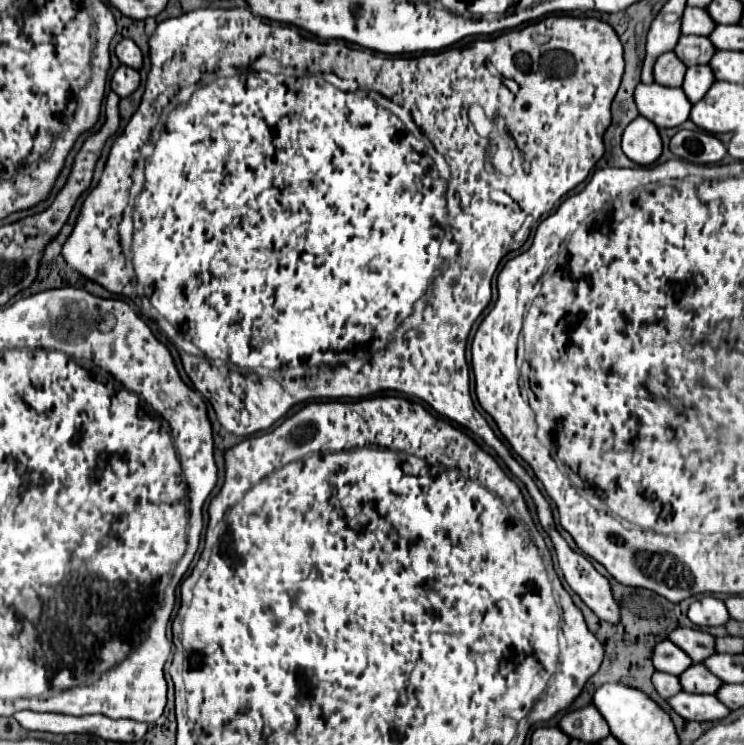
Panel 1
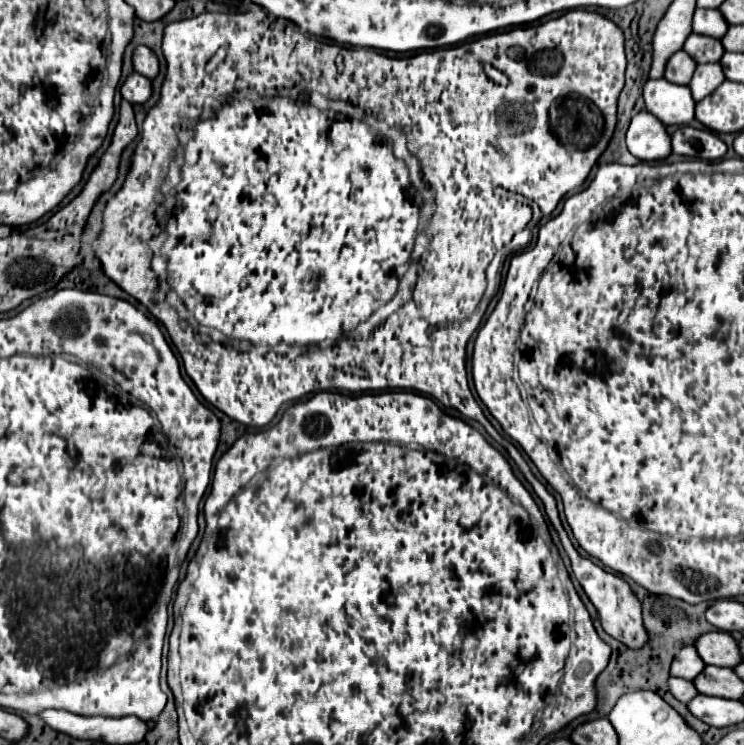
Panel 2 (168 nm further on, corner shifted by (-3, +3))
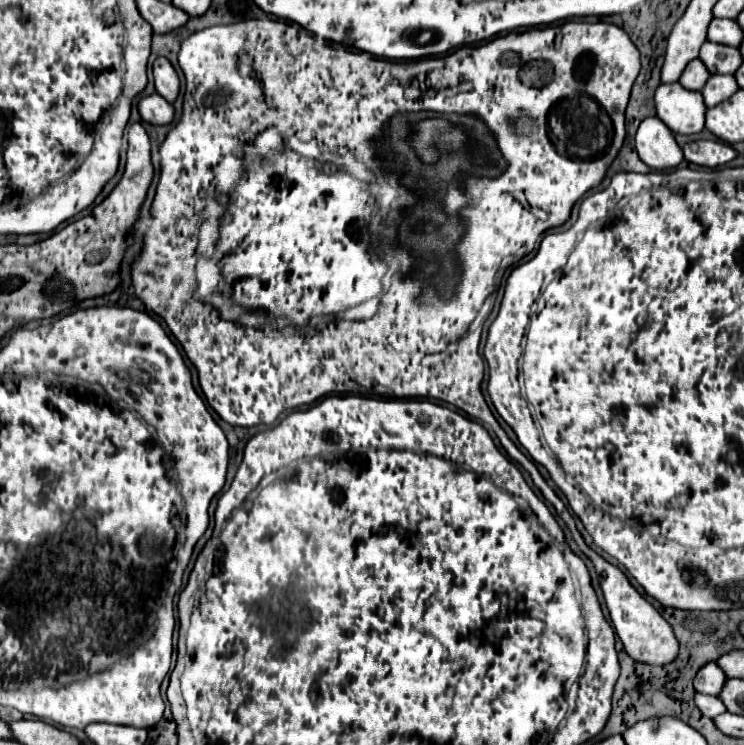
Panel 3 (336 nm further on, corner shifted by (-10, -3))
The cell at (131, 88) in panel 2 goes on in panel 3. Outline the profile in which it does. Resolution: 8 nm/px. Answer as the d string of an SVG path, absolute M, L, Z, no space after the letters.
M152 93L144 99L140 99L138 111L144 121L154 123L154 125L168 125L174 115L174 107L166 99L162 99L162 95L158 95L158 93Z

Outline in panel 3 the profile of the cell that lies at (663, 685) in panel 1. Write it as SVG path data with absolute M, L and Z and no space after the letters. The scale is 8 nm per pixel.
M696 693L694 695L694 703L700 709L702 715L706 717L716 717L720 713L724 713L724 703L720 703L718 697L714 695L704 695L704 693Z

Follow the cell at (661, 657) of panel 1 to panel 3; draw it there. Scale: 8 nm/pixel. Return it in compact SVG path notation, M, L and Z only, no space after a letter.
M706 663L702 665L696 675L694 675L694 689L698 693L706 693L706 695L718 695L720 693L720 683L724 683L726 675L724 671L720 671L720 667L716 667L716 663Z

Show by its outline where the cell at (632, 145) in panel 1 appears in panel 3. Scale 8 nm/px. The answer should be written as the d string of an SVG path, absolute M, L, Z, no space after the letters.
M648 117L640 123L636 131L636 151L648 167L658 171L674 169L682 161L682 149L674 133L658 117Z

